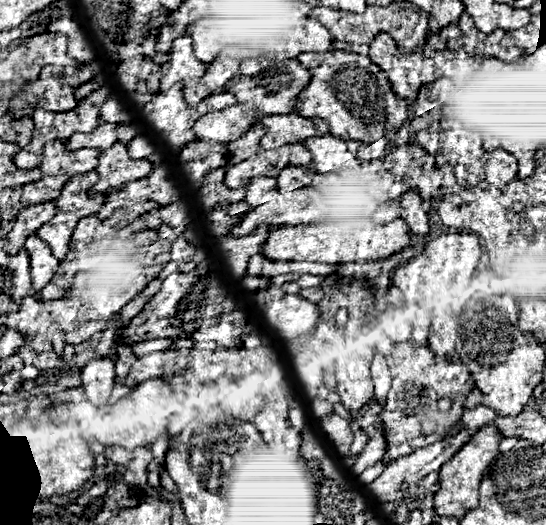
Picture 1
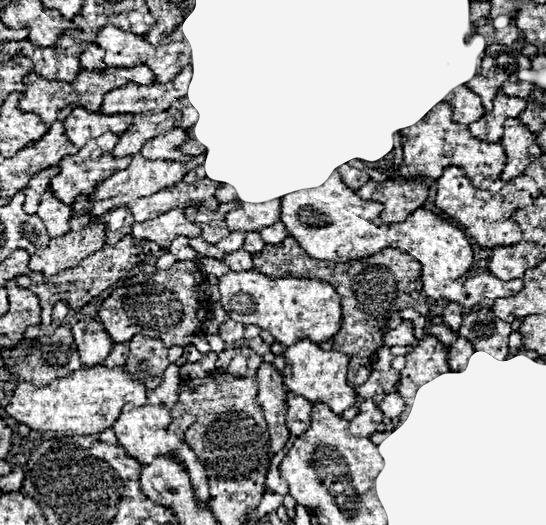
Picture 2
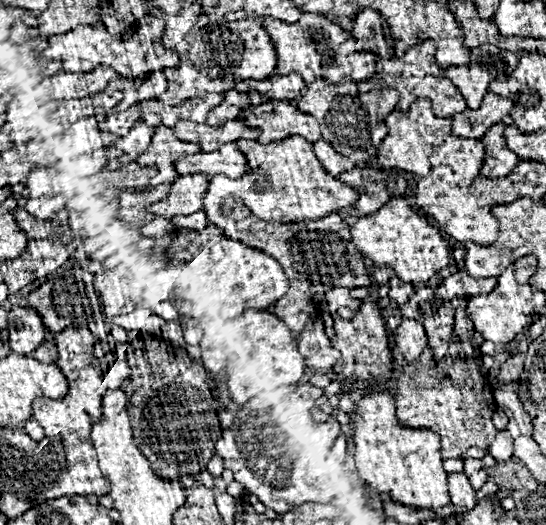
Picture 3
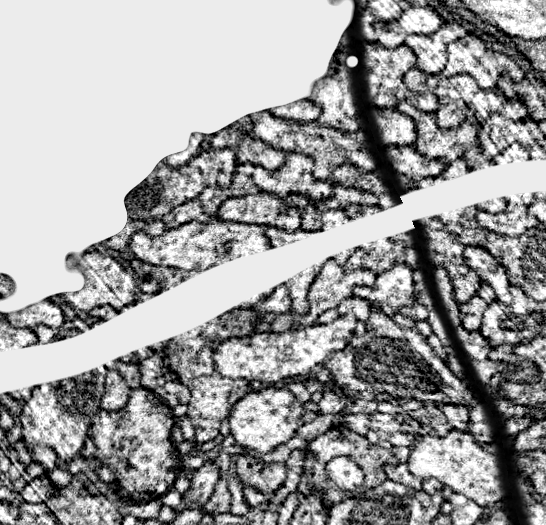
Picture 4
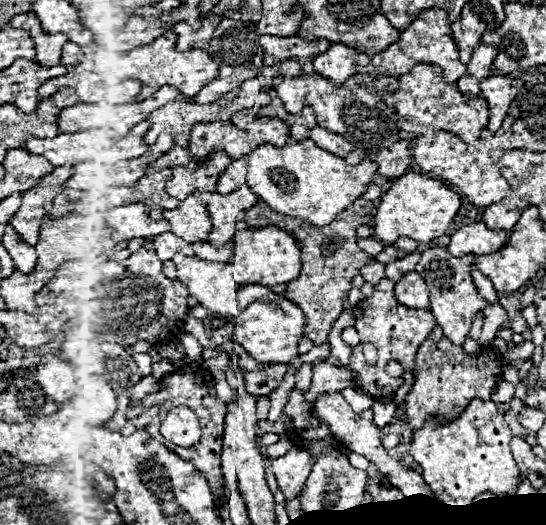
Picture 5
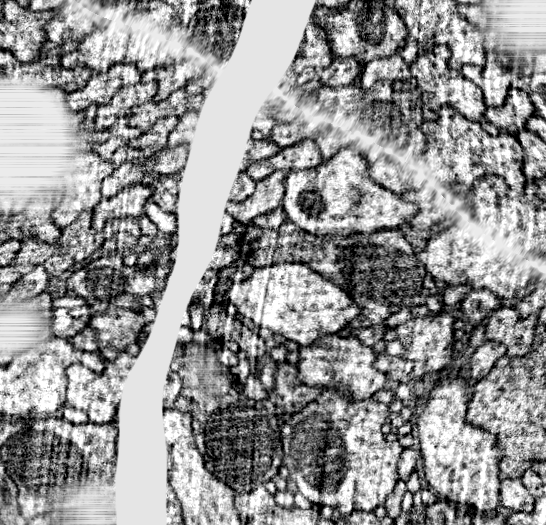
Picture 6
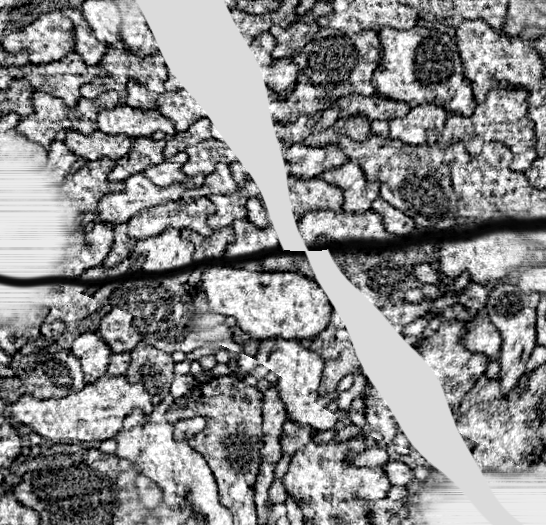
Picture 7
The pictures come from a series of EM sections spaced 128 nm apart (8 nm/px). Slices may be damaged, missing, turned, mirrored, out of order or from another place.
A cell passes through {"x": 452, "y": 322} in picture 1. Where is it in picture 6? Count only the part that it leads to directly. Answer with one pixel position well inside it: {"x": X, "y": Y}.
{"x": 485, "y": 358}

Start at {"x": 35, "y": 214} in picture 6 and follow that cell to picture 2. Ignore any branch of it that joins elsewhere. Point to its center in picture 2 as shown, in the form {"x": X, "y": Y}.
{"x": 66, "y": 252}

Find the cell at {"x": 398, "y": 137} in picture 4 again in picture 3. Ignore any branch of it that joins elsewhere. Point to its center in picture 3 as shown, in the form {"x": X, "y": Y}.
{"x": 64, "y": 86}

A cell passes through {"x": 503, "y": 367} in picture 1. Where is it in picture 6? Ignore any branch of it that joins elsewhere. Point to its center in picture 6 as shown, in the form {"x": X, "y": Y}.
{"x": 503, "y": 325}

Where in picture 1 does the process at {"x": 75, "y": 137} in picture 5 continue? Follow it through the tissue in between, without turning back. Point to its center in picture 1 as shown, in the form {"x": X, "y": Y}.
{"x": 107, "y": 134}

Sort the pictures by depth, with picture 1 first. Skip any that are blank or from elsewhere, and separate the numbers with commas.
1, 4, 5, 7, 2, 3, 6

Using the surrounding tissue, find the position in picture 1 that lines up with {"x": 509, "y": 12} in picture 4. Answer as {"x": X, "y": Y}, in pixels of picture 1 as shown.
{"x": 0, "y": 2}

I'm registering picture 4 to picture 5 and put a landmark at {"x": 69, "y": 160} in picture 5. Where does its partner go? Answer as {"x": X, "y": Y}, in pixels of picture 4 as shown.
{"x": 412, "y": 175}

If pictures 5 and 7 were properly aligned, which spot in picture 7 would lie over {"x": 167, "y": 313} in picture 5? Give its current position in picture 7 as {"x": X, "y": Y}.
{"x": 187, "y": 321}

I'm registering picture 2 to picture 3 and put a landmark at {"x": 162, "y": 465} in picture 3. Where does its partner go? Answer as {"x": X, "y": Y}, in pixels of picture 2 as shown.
{"x": 221, "y": 487}

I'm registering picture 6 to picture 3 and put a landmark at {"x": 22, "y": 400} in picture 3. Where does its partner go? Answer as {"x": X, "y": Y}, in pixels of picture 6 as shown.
{"x": 61, "y": 392}

